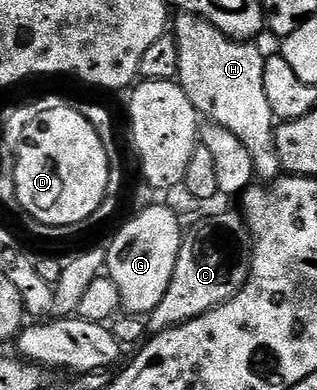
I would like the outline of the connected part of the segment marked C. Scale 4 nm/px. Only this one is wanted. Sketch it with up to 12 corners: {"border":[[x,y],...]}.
{"border":[[243,214],[183,236],[155,333],[235,297],[252,273]]}

